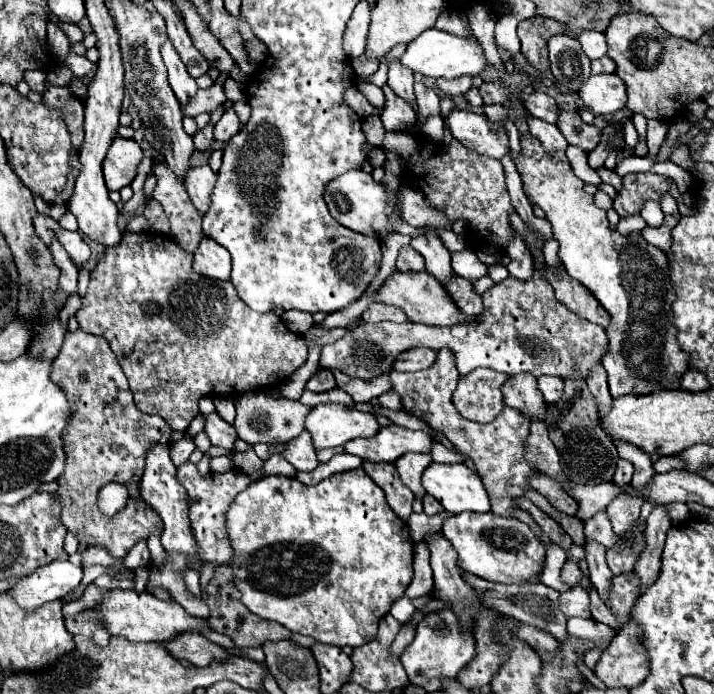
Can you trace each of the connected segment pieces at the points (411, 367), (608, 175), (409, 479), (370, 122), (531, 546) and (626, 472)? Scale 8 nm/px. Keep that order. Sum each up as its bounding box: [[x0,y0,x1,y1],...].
[[394,347,436,371],[596,167,622,189],[394,453,432,499],[362,115,386,147],[442,513,546,583],[614,459,634,485]]

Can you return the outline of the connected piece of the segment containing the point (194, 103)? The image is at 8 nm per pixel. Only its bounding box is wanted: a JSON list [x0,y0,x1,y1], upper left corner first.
[182,83,226,117]

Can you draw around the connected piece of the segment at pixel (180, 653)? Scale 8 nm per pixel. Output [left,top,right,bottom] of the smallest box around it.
[162,635,228,667]

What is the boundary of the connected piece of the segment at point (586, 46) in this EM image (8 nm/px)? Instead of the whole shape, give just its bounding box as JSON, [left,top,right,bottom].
[578,31,606,59]

